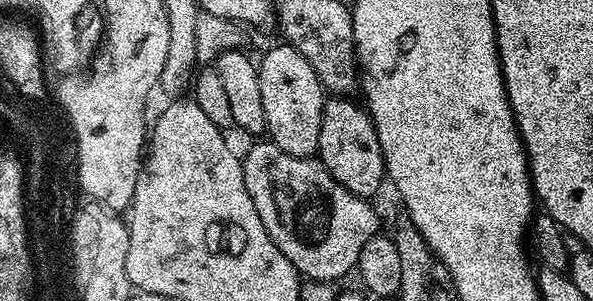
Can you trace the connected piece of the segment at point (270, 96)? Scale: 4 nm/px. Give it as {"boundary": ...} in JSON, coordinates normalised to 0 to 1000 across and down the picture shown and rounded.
{"boundary":[[[486,146],[472,150],[457,156],[437,193],[433,223],[450,458],[491,518],[524,525],[535,508],[538,412],[545,412],[551,302],[543,286],[531,226],[518,213],[518,199],[499,159]]]}

